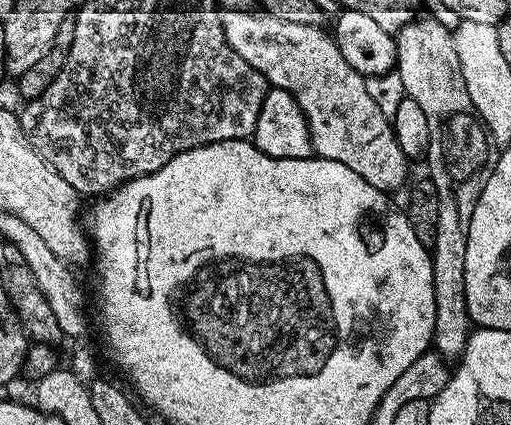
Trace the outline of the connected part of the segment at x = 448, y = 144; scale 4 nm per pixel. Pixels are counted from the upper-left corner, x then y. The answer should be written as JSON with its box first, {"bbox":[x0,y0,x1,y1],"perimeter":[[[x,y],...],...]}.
{"bbox":[395,19,493,358],"perimeter":[[[414,19],[410,24],[399,29],[395,36],[395,49],[397,50],[397,71],[401,74],[406,99],[417,102],[417,106],[421,106],[421,111],[425,113],[425,119],[429,121],[429,146],[425,153],[425,161],[427,160],[427,172],[431,175],[429,184],[435,189],[435,197],[439,203],[437,234],[435,246],[431,252],[433,302],[435,303],[435,325],[431,335],[433,348],[444,358],[451,358],[451,356],[459,358],[467,348],[467,337],[473,331],[465,298],[465,250],[469,222],[473,218],[477,198],[481,198],[481,190],[485,190],[485,182],[491,176],[493,140],[486,126],[483,125],[483,120],[477,114],[477,106],[473,106],[473,98],[469,98],[469,86],[465,86],[465,74],[461,74],[461,58],[457,58],[457,46],[450,27],[446,28],[439,20]]]}

